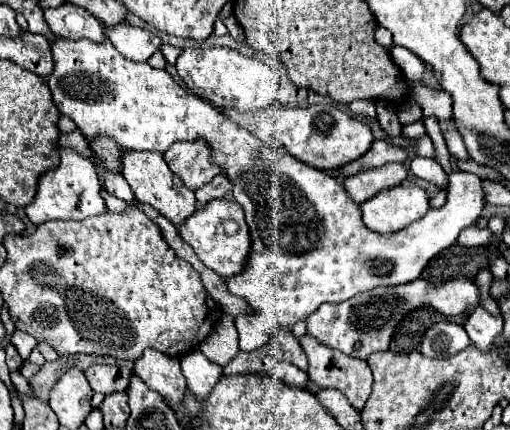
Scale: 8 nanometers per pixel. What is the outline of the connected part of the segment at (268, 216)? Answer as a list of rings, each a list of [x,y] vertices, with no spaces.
[[[57,37],[55,41],[51,41],[51,53],[55,67],[53,73],[47,75],[47,85],[53,93],[53,101],[61,115],[71,117],[87,139],[105,135],[119,143],[123,149],[159,153],[165,153],[177,141],[195,141],[199,137],[207,139],[213,147],[215,163],[223,167],[223,173],[227,173],[235,185],[233,197],[245,211],[251,235],[251,251],[245,259],[243,271],[225,279],[227,291],[245,299],[249,305],[247,313],[239,313],[235,317],[235,327],[239,331],[239,349],[247,353],[265,347],[265,343],[269,343],[277,329],[291,329],[297,321],[305,321],[305,317],[313,313],[321,303],[339,303],[379,285],[401,285],[417,279],[423,273],[425,265],[439,251],[457,241],[461,229],[473,225],[479,219],[485,205],[481,181],[477,175],[451,173],[447,187],[449,195],[443,207],[429,209],[423,219],[411,223],[403,231],[389,235],[375,233],[365,227],[361,207],[347,197],[339,179],[327,175],[327,171],[301,163],[287,151],[265,147],[257,137],[253,137],[237,123],[229,121],[213,105],[179,87],[165,69],[153,69],[149,63],[135,63],[125,59],[123,55],[119,55],[109,39],[105,39],[103,43],[93,43],[87,39],[69,41]]]

